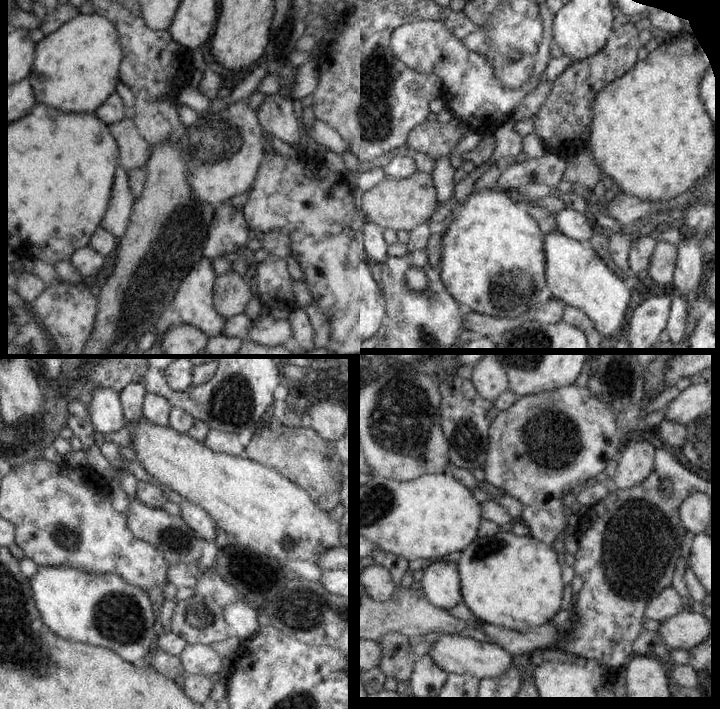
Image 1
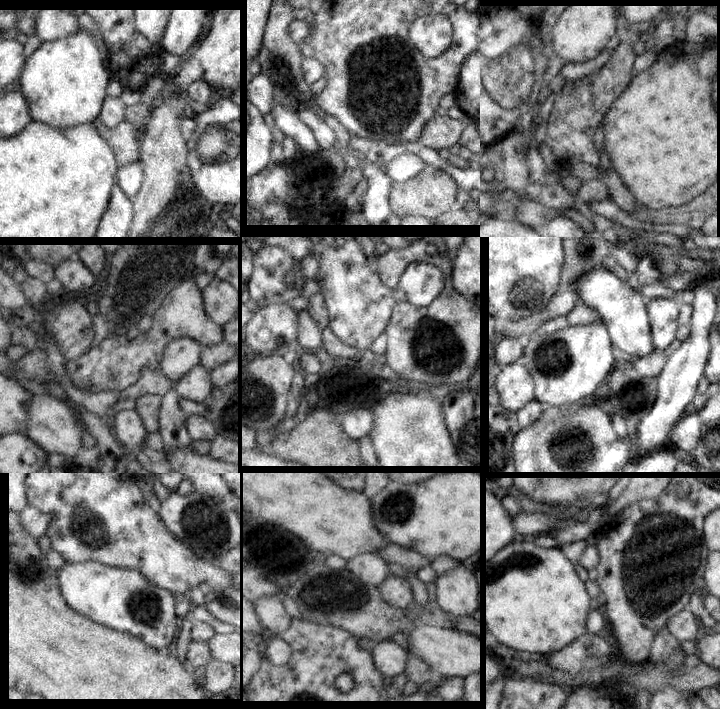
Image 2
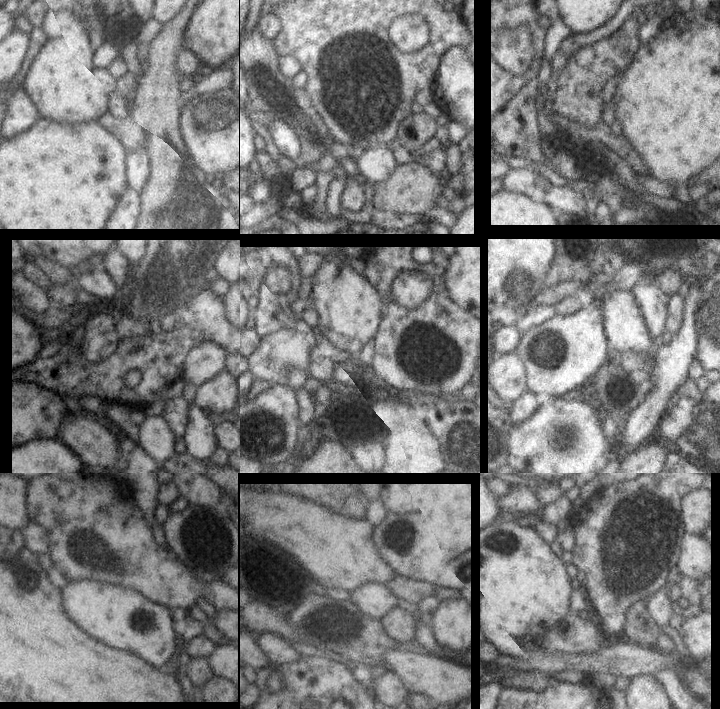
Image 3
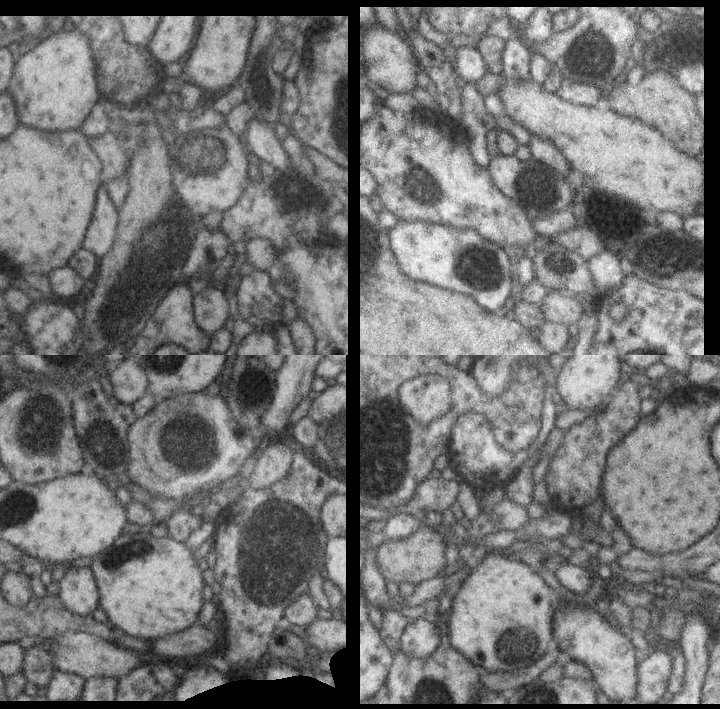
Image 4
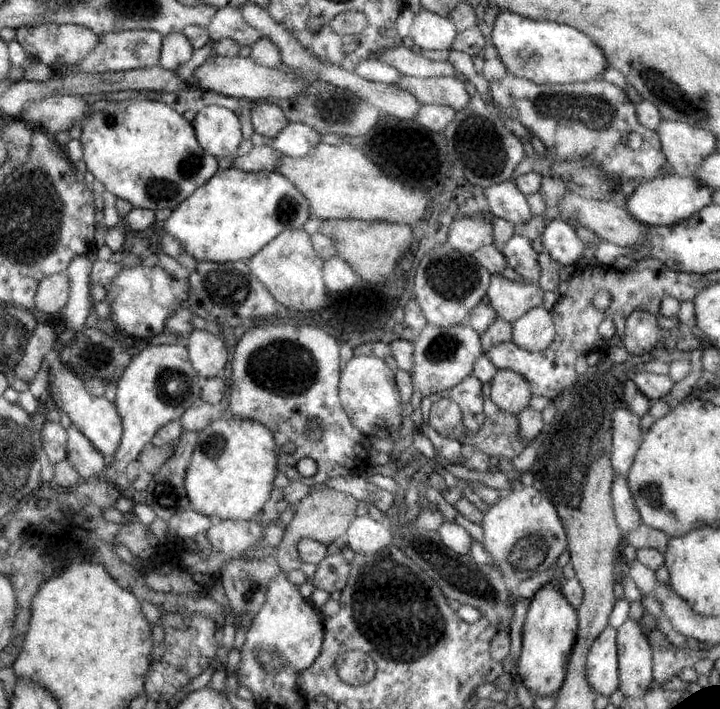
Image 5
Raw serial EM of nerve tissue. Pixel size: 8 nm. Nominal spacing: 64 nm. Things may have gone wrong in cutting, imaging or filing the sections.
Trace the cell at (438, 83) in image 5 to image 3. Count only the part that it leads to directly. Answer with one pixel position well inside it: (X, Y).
(95, 530)

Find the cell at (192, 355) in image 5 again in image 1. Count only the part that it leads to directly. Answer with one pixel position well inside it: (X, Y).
(490, 379)

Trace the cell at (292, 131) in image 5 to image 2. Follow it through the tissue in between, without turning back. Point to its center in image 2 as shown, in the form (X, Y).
(369, 568)

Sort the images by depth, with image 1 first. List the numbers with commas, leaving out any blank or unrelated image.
1, 4, 2, 3, 5

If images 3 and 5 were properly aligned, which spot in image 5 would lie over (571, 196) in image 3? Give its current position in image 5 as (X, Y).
(181, 527)

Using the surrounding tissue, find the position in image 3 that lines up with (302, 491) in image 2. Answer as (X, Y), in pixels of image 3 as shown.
(299, 521)

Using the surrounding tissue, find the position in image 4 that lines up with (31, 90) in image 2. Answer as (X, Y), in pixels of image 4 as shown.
(19, 96)

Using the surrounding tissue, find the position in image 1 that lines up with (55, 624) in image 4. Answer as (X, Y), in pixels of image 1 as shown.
(419, 621)

